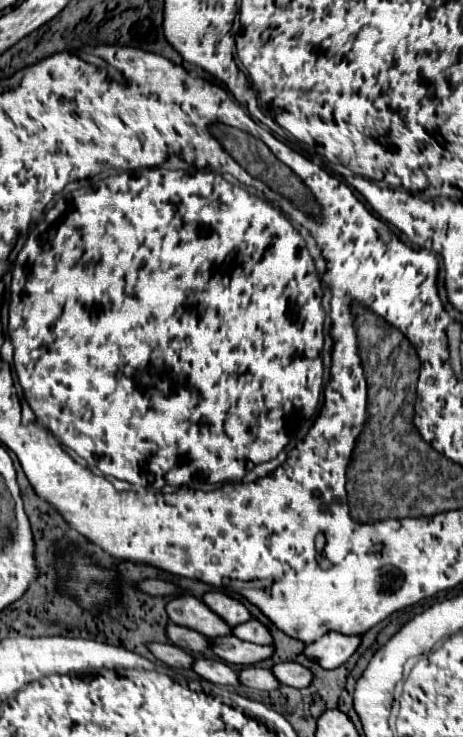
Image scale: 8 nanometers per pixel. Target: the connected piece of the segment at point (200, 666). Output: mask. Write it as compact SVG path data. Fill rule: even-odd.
M197 659L193 665L195 673L199 673L203 679L217 683L217 685L231 685L231 687L239 687L239 675L237 671L233 671L225 661L221 659Z

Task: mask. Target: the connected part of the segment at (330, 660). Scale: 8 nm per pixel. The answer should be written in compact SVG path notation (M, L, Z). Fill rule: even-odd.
M331 631L323 635L319 641L305 647L305 655L309 659L315 659L323 669L337 669L343 665L361 645L359 635L343 635L337 631Z

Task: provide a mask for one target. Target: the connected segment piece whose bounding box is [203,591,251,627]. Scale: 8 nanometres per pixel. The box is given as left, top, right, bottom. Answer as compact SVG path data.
M209 591L209 593L205 593L203 601L205 601L205 605L211 611L215 611L221 619L225 619L231 627L235 627L235 625L251 619L249 609L241 601L229 597L229 595L221 593L221 591Z

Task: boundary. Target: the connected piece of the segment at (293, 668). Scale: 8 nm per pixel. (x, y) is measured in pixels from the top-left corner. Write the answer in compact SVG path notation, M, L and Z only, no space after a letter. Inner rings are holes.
M279 663L271 669L275 673L275 677L283 683L283 685L289 685L289 687L309 687L311 681L313 681L313 671L299 665L299 663Z

